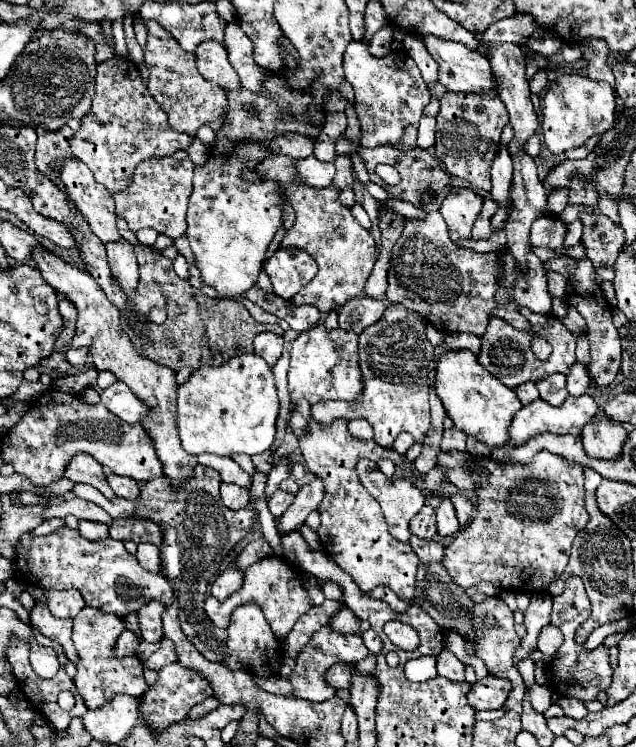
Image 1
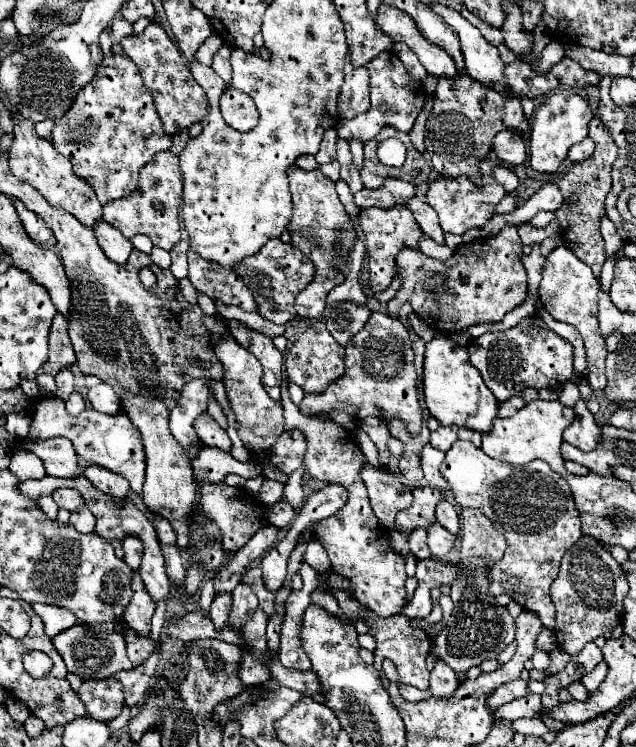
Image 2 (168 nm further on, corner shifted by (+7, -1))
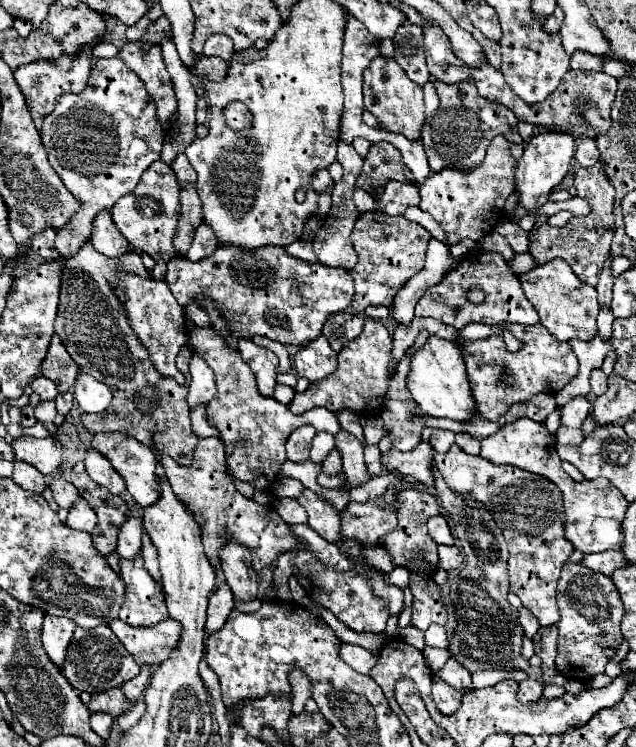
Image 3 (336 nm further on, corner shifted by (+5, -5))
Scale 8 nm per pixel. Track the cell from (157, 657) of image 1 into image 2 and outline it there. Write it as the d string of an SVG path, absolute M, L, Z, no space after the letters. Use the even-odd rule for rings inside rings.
M158 648L140 666L136 666L132 670L122 670L116 674L116 678L120 678L120 682L124 686L124 702L128 706L136 706L138 702L142 702L146 692L152 688L160 656L162 656L162 650Z

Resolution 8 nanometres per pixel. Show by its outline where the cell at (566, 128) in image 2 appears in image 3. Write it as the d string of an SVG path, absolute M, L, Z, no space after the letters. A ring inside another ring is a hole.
M544 132L544 134L534 136L530 142L526 142L524 154L516 162L516 168L514 168L514 186L516 186L516 192L520 194L518 204L526 208L528 212L546 204L550 192L564 180L570 168L572 156L574 156L574 138L570 134Z

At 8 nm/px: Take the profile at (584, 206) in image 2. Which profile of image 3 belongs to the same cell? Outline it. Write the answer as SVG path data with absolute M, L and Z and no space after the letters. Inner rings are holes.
M598 162L592 168L580 168L574 174L574 186L577 195L586 199L590 204L592 212L586 218L572 218L566 226L562 228L552 227L548 223L544 223L539 228L534 228L528 232L530 238L530 248L528 254L534 258L536 266L542 266L554 258L560 258L564 262L570 264L570 268L574 270L574 274L588 286L596 286L598 284L598 274L604 268L604 262L608 258L610 252L610 244L614 238L614 214L612 214L612 206L614 206L614 186L610 186L608 178L602 176L602 162Z

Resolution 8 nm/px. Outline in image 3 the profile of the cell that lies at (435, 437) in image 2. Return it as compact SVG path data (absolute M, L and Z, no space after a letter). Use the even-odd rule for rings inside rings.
M434 428L434 430L432 430L432 436L430 436L430 444L434 446L436 452L446 452L446 450L450 450L450 446L454 444L454 434L448 432L448 430Z

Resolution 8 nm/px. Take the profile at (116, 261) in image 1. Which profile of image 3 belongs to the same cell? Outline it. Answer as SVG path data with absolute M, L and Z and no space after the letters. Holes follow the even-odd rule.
M102 212L98 214L98 218L94 220L94 230L92 230L92 238L90 238L92 246L110 258L118 258L120 254L128 252L128 242L126 238L122 238L122 234L116 230L110 212Z

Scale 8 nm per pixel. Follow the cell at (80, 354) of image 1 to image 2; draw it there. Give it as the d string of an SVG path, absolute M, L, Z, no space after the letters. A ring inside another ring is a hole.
M66 368L66 370L60 370L58 376L56 376L56 386L58 386L58 392L56 396L62 398L62 400L68 400L70 392L74 390L74 376L72 376L72 368Z

